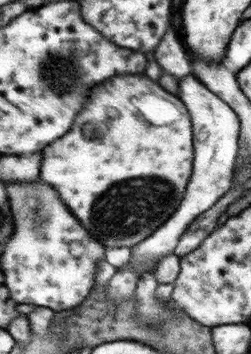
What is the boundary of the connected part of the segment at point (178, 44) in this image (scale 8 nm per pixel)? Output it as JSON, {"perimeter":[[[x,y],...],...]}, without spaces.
{"perimeter":[[[169,30],[162,39],[161,45],[155,52],[155,60],[162,70],[162,74],[173,76],[176,81],[183,81],[190,70],[187,50],[183,46],[179,32]]]}

